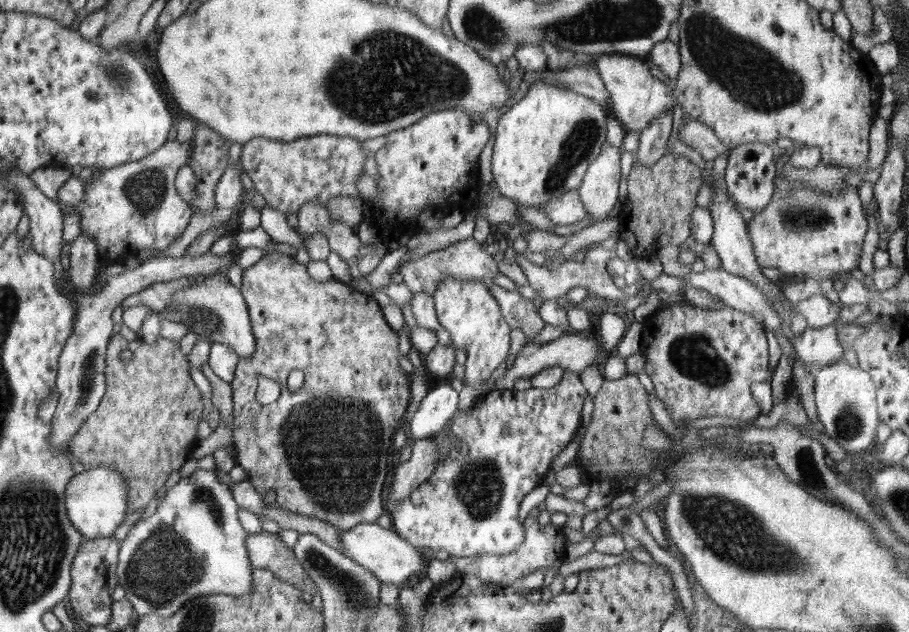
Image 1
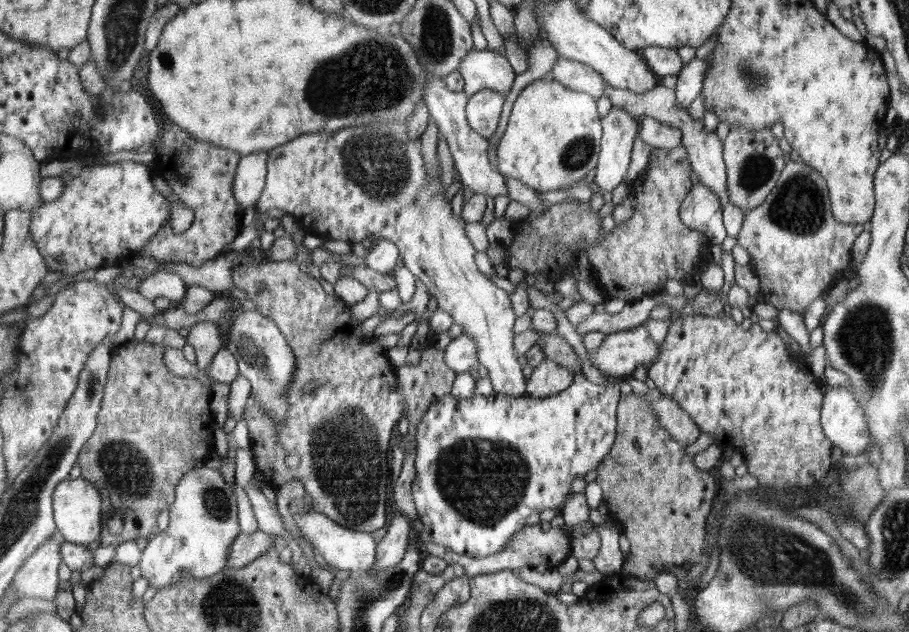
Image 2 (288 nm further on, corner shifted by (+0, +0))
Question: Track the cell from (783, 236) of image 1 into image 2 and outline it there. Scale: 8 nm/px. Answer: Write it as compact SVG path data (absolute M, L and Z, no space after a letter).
M793 158L781 170L775 188L769 192L765 202L751 212L745 212L743 226L737 234L737 246L741 246L751 258L751 268L759 278L759 300L763 304L771 304L777 312L787 310L791 314L803 316L809 304L843 276L851 264L853 242L861 232L861 224L839 224L833 220L825 180L815 170L807 168L805 162Z

